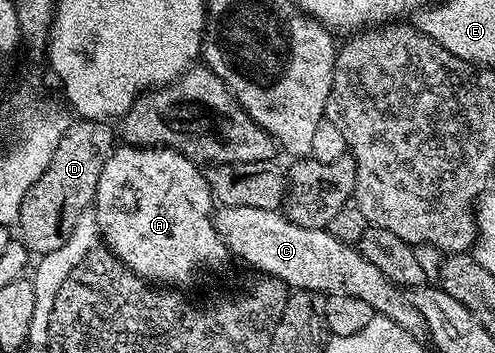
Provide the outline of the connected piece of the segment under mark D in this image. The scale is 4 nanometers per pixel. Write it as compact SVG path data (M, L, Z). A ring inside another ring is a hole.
M81 118L75 121L60 138L44 174L37 178L32 190L24 194L24 202L20 202L16 232L22 235L19 237L24 247L38 258L64 246L79 215L93 203L100 170L104 170L104 162L108 162L116 147L116 132L109 128L109 123Z

